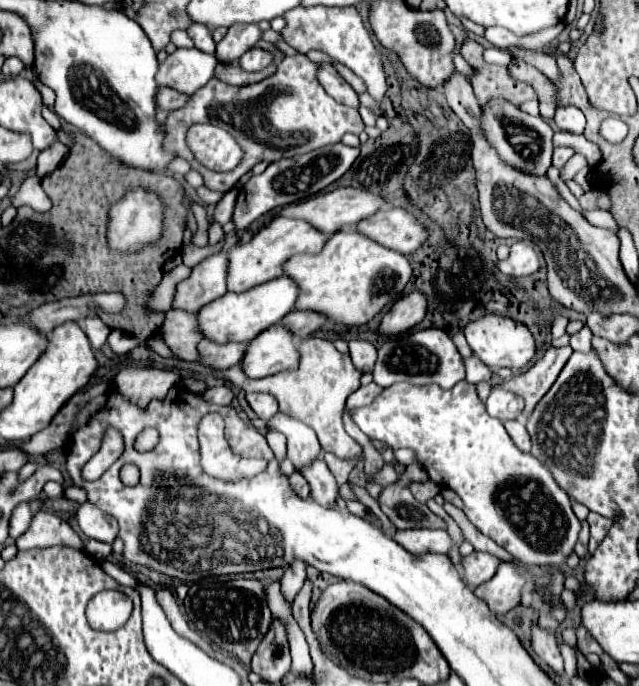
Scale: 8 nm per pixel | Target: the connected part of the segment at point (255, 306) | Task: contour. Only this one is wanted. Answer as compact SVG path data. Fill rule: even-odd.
M280 276L266 284L254 286L252 290L246 290L242 294L228 292L222 298L218 298L198 310L198 332L206 340L212 340L218 344L222 344L222 342L250 342L266 328L280 322L294 308L296 298L298 298L298 290L296 290L294 282L286 276Z

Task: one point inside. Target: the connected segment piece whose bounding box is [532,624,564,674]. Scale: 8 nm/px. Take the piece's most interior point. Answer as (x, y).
(544, 642)

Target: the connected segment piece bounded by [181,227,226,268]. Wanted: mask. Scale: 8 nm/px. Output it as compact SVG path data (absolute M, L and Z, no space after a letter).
M186 227L183 238L184 252L182 252L181 256L183 263L188 267L193 268L206 257L218 253L221 250L226 234L224 234L224 238L214 246L196 247L191 243L191 238L192 232L188 227Z

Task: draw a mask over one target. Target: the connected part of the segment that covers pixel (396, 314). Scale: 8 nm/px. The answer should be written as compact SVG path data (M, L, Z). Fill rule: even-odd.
M410 292L402 296L394 306L384 314L378 332L382 336L396 336L414 328L426 314L426 296L420 292Z

